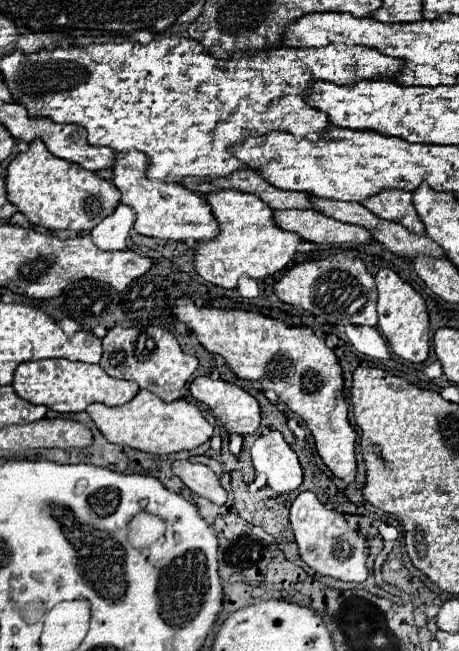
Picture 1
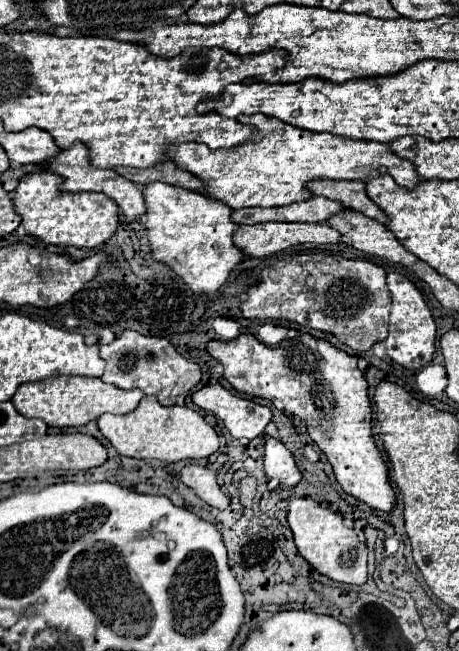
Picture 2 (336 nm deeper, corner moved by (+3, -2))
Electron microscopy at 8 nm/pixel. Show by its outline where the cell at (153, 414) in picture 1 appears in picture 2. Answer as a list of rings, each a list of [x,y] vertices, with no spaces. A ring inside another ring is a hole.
[[[145,396],[139,406],[125,416],[103,414],[99,418],[99,430],[119,454],[131,458],[155,458],[163,462],[179,462],[189,458],[199,460],[211,456],[219,448],[217,432],[197,410],[191,410],[187,406],[165,408],[157,402],[155,396]]]

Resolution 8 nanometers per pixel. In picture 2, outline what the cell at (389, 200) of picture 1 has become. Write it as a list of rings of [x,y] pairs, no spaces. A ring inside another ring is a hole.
[[[315,180],[309,184],[311,192],[317,196],[325,196],[329,200],[337,200],[343,206],[357,210],[381,224],[387,224],[389,218],[383,210],[375,206],[375,202],[367,196],[365,182],[333,182],[333,180]]]

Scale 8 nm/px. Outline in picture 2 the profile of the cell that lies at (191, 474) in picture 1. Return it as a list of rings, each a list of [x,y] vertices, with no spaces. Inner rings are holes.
[[[185,466],[181,470],[181,482],[189,486],[203,502],[213,508],[225,510],[229,506],[229,496],[225,496],[215,480],[215,474],[203,466]]]

